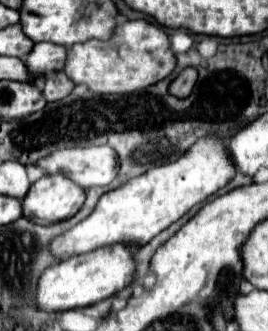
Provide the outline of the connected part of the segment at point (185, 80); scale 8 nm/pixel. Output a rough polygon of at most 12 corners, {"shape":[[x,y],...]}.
{"shape":[[186,68],[172,84],[170,94],[188,98],[196,84],[196,70]]}

